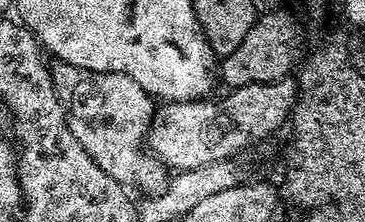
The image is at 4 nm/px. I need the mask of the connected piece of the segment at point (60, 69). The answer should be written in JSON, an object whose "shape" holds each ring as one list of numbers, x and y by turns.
{"shape":[[61,60,54,61,50,67,51,79,63,102,70,130,97,166,124,186,141,190,142,195,162,193,169,181,168,167,150,151,141,150,155,119,156,99,124,73,81,69]]}

